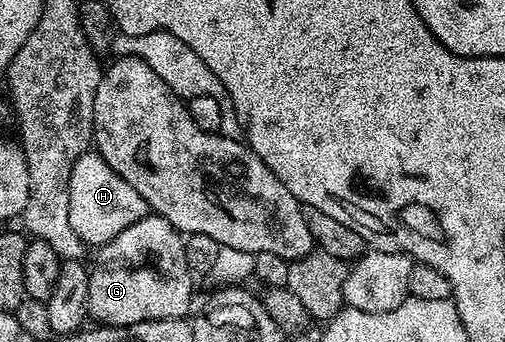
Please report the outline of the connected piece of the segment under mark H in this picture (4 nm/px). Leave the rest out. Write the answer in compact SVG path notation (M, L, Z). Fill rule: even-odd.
M95 150L85 151L82 157L78 157L78 161L74 161L70 175L70 225L74 225L74 233L78 233L85 245L109 243L114 237L118 237L118 233L136 227L139 219L148 214L146 201L142 201L142 197L130 185L126 185L126 181L122 181L122 177L118 177L118 173L114 173L114 169L110 169L110 165Z

